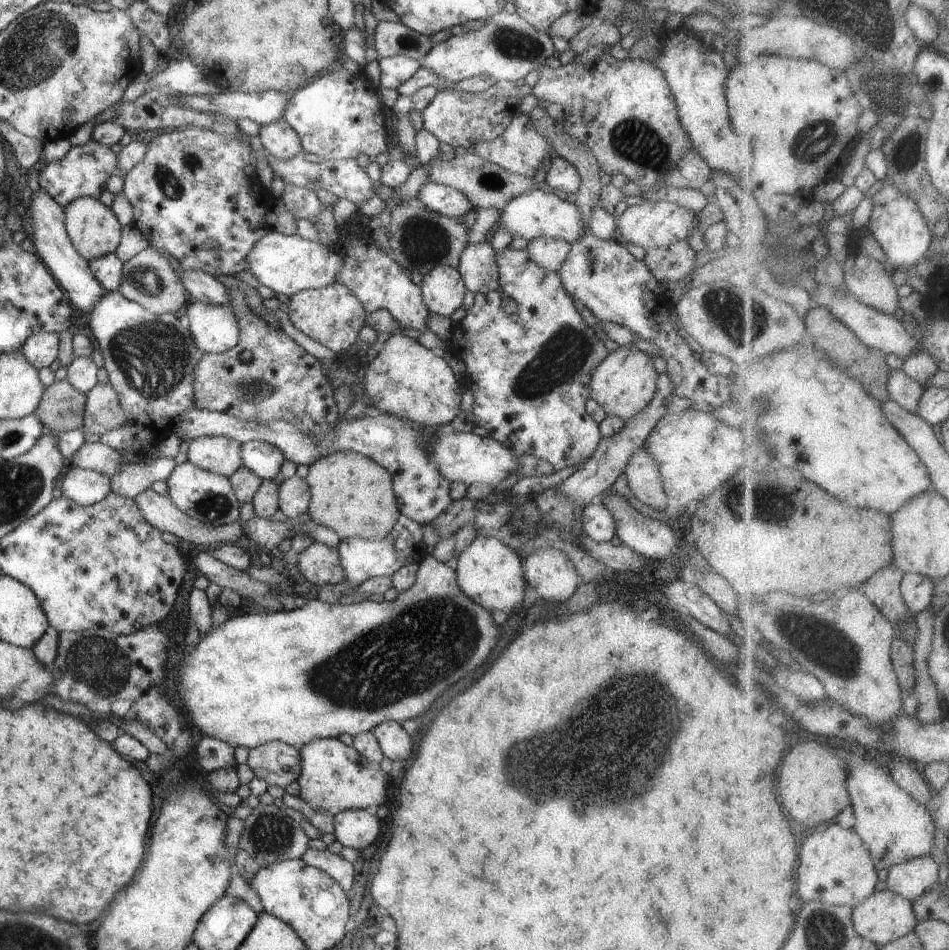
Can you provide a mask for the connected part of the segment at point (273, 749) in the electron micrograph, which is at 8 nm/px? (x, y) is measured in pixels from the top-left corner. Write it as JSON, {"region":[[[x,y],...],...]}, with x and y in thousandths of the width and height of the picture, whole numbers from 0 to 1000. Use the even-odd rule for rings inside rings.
{"region":[[[282,781],[263,788],[260,803],[282,826],[300,828],[316,817],[316,792],[301,781]]]}

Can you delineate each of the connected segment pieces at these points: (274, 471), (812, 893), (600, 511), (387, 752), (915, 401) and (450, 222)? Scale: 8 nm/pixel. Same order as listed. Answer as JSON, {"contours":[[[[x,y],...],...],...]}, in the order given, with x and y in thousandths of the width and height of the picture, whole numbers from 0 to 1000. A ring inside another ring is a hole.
{"contours":[[[[261,464],[255,466],[256,491],[276,505],[287,506],[292,502],[300,484],[297,474],[282,465]]],[[[878,865],[870,874],[854,879],[846,889],[841,947],[845,951],[866,948],[883,954],[898,954],[901,957],[923,939],[923,933],[927,928],[925,917],[926,913],[923,912],[922,901],[919,899],[918,892],[908,882],[907,878],[901,872],[889,872],[882,865]]],[[[631,524],[615,532],[613,537],[613,558],[615,563],[620,563],[626,571],[643,571],[647,566],[648,549],[645,541],[639,537]]],[[[407,759],[392,768],[404,795],[411,800],[428,800],[434,796],[434,777],[421,761]]],[[[954,388],[941,389],[938,401],[938,415],[953,429],[963,436],[969,436],[969,424],[976,415],[977,406],[963,400]]],[[[440,208],[424,212],[414,219],[407,234],[413,274],[429,287],[449,289],[462,279],[482,282],[487,263],[493,259],[494,246],[488,232],[459,225],[451,221]]]]}

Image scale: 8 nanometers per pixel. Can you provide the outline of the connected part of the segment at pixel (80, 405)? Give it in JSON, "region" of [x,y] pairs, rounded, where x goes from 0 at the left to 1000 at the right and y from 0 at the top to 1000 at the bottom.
{"region":[[[70,399],[46,409],[38,437],[50,455],[87,453],[92,414],[82,413]]]}

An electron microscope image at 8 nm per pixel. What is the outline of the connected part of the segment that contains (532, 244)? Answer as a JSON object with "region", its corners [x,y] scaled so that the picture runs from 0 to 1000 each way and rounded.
{"region":[[[575,248],[561,251],[555,259],[558,274],[563,274],[567,280],[575,284],[587,287],[594,274],[599,272],[601,261],[602,256],[588,251],[575,251]]]}

